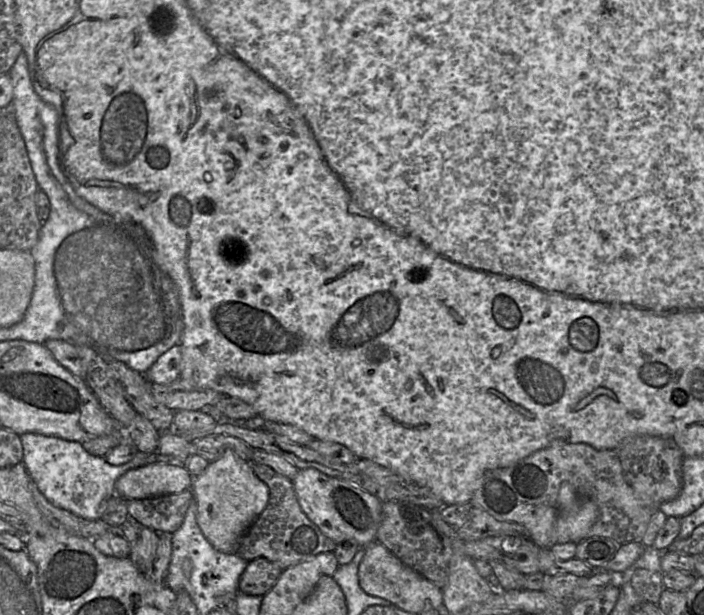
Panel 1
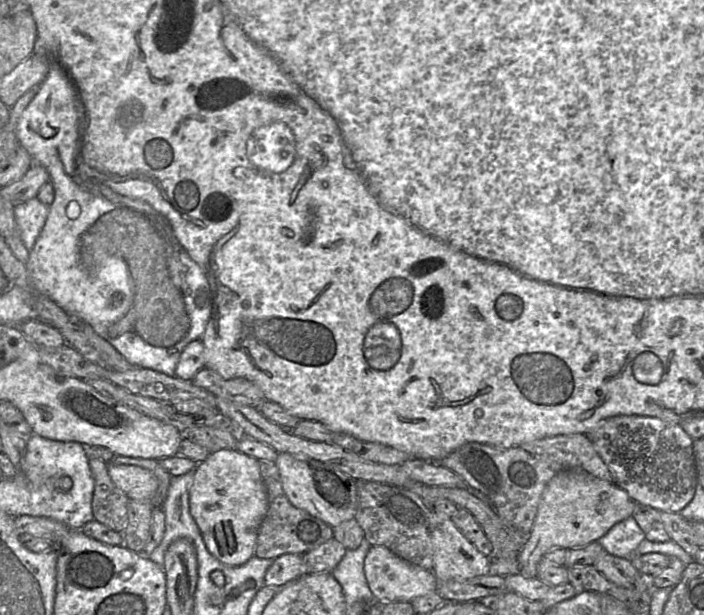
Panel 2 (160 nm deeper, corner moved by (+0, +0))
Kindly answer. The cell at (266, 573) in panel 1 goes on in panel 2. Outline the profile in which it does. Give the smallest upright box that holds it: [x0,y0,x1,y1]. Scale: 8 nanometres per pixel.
[264,554,307,588]

